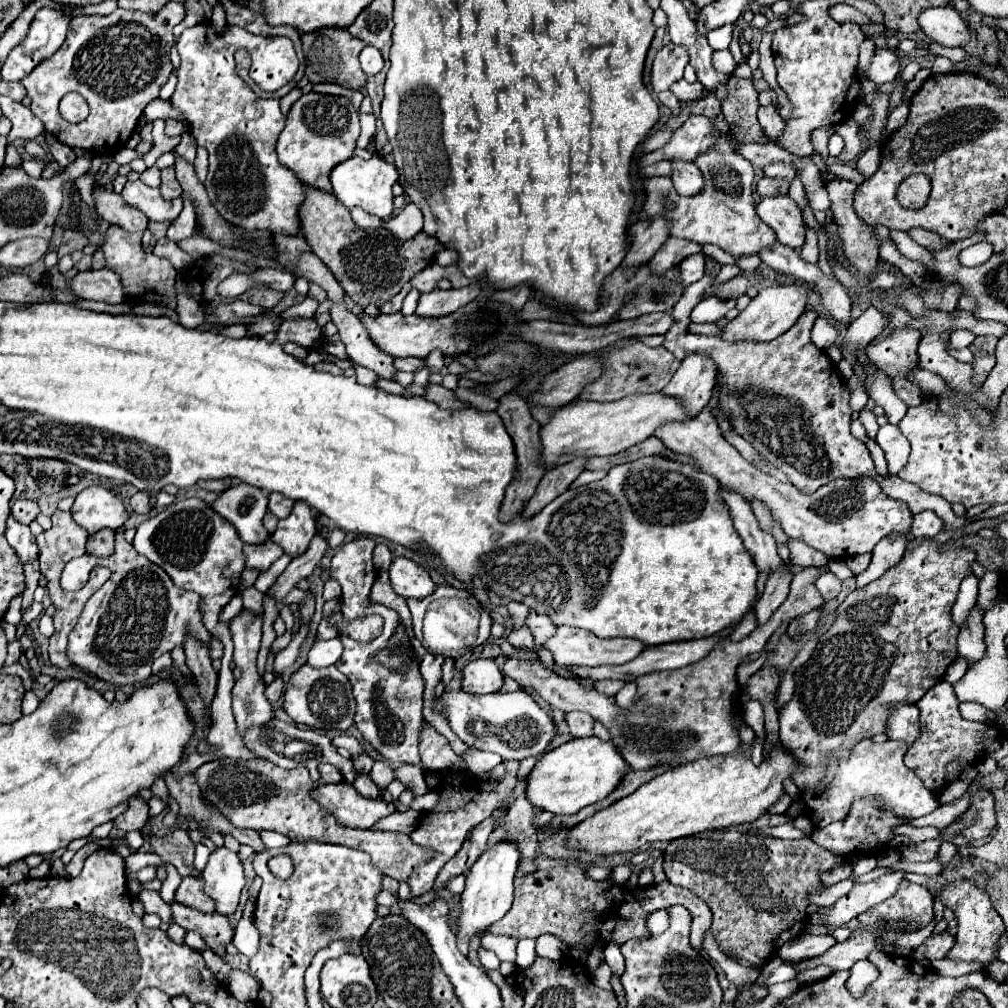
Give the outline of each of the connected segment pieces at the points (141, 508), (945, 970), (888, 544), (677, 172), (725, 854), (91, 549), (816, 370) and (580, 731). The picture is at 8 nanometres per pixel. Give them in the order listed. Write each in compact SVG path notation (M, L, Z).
M136 492L132 498L130 498L130 506L136 514L150 514L150 502L148 502L148 494L146 492Z
M947 958L934 960L931 963L936 973L949 977L960 977L982 970L982 968L980 968L980 964L976 962L955 962L948 960Z
M888 536L882 538L872 551L872 560L868 568L856 577L856 586L863 587L877 580L888 568L898 564L902 560L906 542L906 536L896 536L894 540Z
M672 160L672 182L680 196L694 196L702 190L702 172L694 162Z
M714 830L702 836L680 838L668 844L664 850L664 872L666 878L682 888L692 890L698 898L702 898L712 910L712 936L722 952L732 952L742 966L764 966L766 960L778 954L778 948L788 940L800 936L806 928L808 916L808 894L814 890L822 890L820 874L840 864L840 860L812 842L810 838L800 840L780 840L764 834L756 834L754 830L736 832L736 830Z
M100 530L96 534L92 534L88 538L88 544L86 544L86 554L92 554L92 556L110 556L114 554L114 530Z
M704 276L684 290L682 300L678 300L678 304L672 308L674 324L670 332L664 334L664 346L680 362L688 352L706 352L706 356L714 360L718 368L718 404L726 408L726 416L730 416L730 424L736 434L750 442L762 458L780 468L802 492L816 492L822 484L836 476L856 478L868 474L880 482L884 494L906 502L912 514L934 510L944 520L944 532L958 530L966 524L966 520L954 516L950 502L946 502L942 496L928 494L916 484L904 482L898 476L882 478L876 474L866 444L850 434L850 388L846 382L842 382L842 376L830 362L828 354L816 348L810 338L818 316L814 310L804 312L788 332L772 342L730 344L718 336L690 334L687 326L691 322L691 311L712 280L712 276Z
M568 712L566 716L566 722L570 726L570 732L574 738L582 738L582 736L594 736L594 718L586 712Z

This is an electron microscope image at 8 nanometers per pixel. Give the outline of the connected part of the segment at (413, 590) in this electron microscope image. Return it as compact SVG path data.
M400 556L390 566L390 582L398 596L402 598L416 598L424 600L436 590L426 568L418 566L416 562Z

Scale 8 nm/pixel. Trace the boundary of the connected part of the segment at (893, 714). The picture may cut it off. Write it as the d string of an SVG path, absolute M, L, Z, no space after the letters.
M892 704L886 722L886 736L912 744L920 736L920 718L914 704Z

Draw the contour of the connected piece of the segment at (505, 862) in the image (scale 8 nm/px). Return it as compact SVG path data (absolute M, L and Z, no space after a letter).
M498 842L498 844L492 844L470 868L470 874L466 874L466 888L460 896L460 916L456 922L458 924L456 942L462 954L468 954L468 944L474 934L488 930L488 926L498 922L510 910L516 866L518 866L516 846L510 842Z

